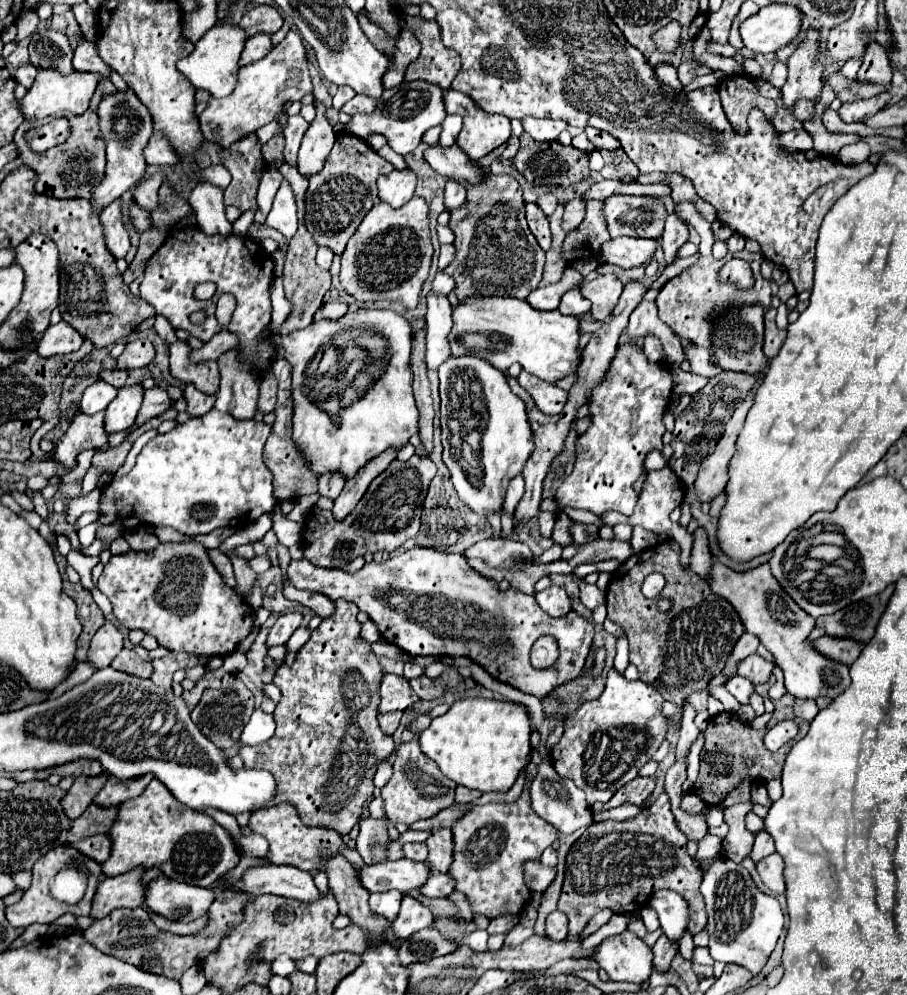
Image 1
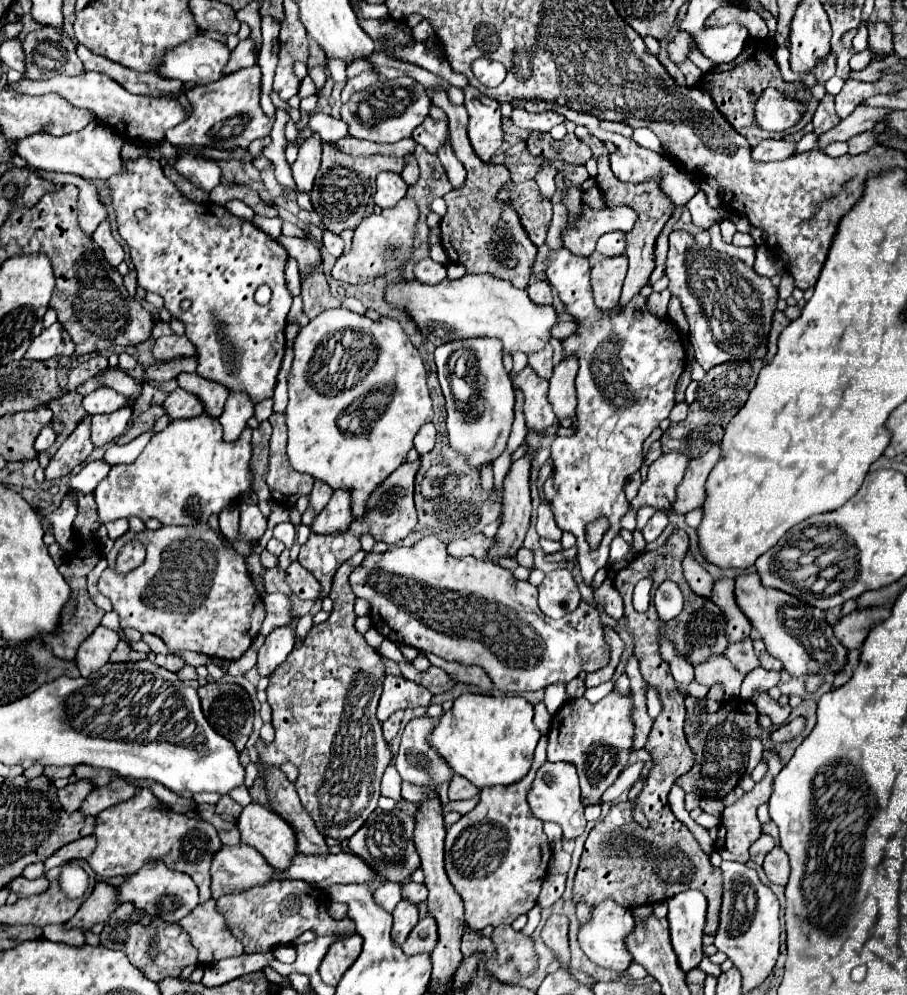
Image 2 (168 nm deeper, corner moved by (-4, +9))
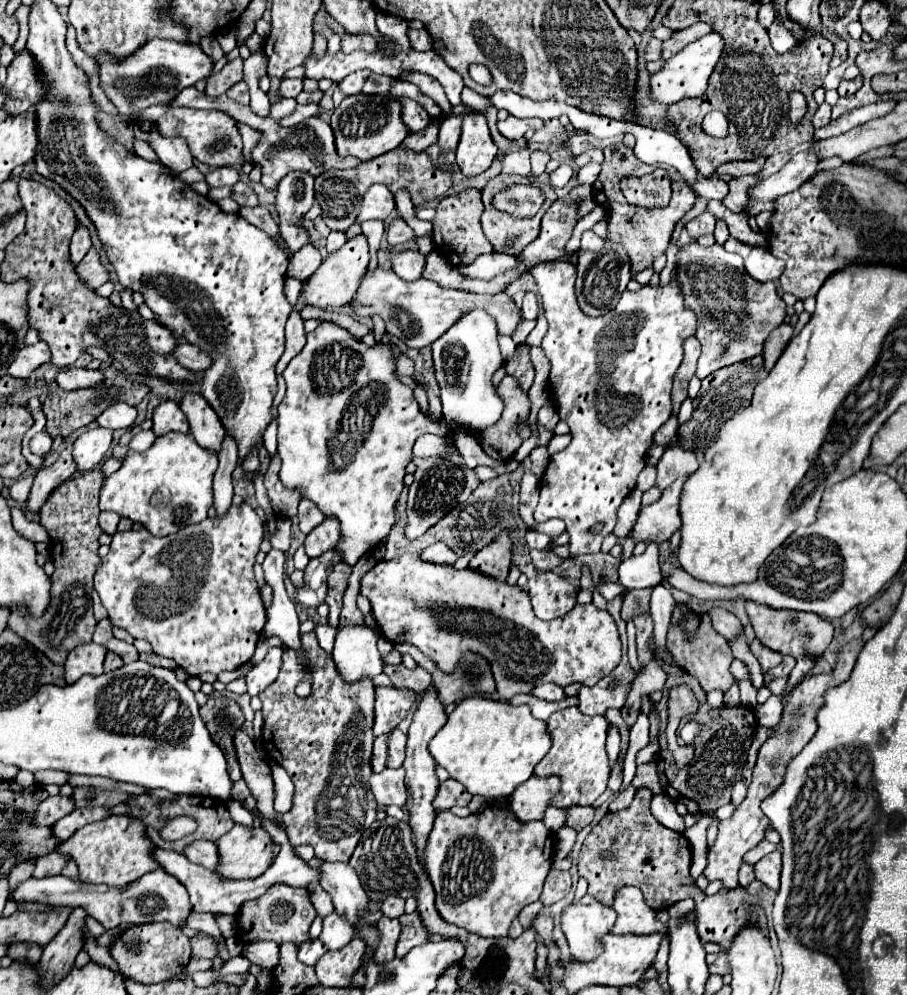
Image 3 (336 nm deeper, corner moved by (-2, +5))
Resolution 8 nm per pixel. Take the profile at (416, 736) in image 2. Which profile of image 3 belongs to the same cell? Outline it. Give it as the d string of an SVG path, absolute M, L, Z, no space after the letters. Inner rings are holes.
M394 729L388 734L388 757L386 765L390 767L400 767L404 763L404 749L406 749L406 737L400 729Z

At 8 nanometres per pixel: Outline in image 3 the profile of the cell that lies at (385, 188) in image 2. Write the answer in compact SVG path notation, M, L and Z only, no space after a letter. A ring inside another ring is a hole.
M372 185L362 197L362 207L356 217L356 223L368 221L368 219L384 221L394 207L396 207L394 195L390 193L390 189L386 189L386 185Z

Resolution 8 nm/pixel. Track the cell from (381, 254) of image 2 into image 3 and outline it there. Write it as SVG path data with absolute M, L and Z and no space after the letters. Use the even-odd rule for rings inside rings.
M358 235L350 239L344 247L340 247L336 253L330 253L322 259L322 265L302 285L296 311L302 311L306 305L318 307L318 309L330 309L330 307L342 307L350 303L350 297L358 287L358 281L362 279L366 269L368 269L368 241L364 235Z

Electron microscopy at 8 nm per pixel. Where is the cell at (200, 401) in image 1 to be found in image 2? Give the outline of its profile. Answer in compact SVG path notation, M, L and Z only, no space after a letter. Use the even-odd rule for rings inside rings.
M176 389L164 401L164 409L172 419L190 419L204 413L204 403L186 389Z

